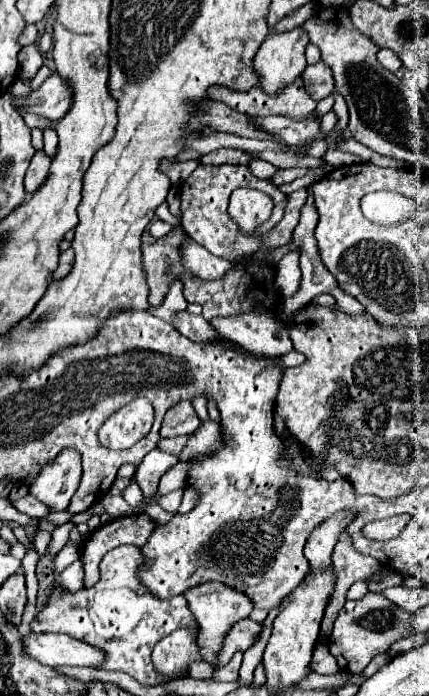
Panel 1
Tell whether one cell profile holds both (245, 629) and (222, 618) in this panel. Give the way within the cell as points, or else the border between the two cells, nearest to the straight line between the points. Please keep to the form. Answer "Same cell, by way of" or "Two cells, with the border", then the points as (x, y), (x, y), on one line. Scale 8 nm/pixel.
Two cells, with the border (216, 665), (216, 654), (222, 647), (223, 637), (227, 634), (227, 631), (230, 631), (231, 627), (241, 619), (249, 618)

